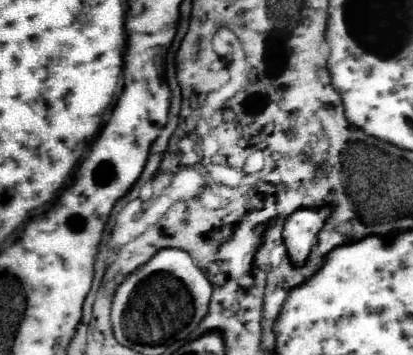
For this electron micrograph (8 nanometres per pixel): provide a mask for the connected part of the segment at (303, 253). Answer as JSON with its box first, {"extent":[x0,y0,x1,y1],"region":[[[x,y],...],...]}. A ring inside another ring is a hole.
{"extent":[283,206,331,266],"region":[[[329,206],[317,210],[299,210],[285,220],[283,244],[293,266],[303,266],[311,254],[317,232],[323,228],[325,218],[331,214]]]}

